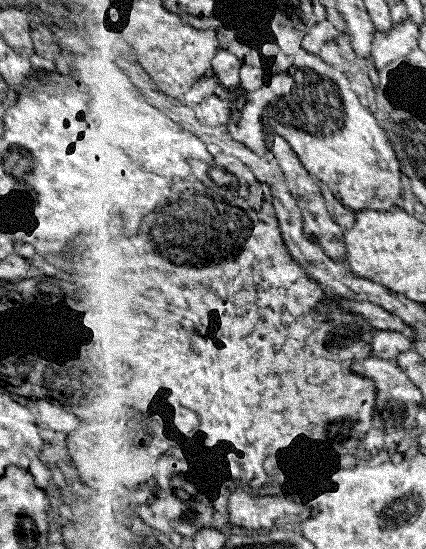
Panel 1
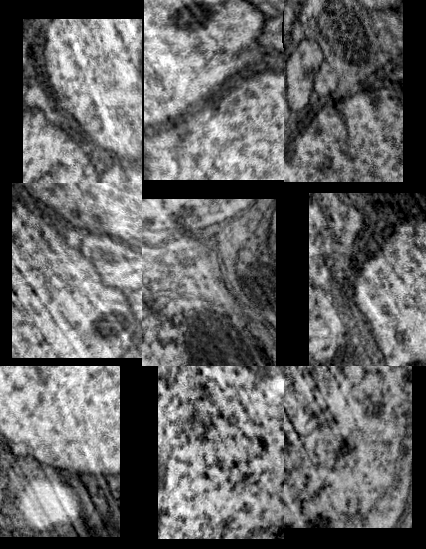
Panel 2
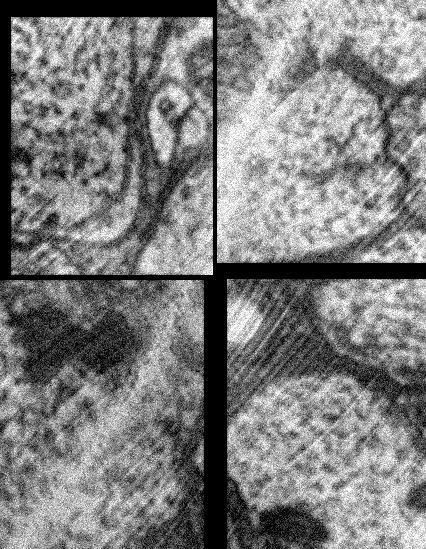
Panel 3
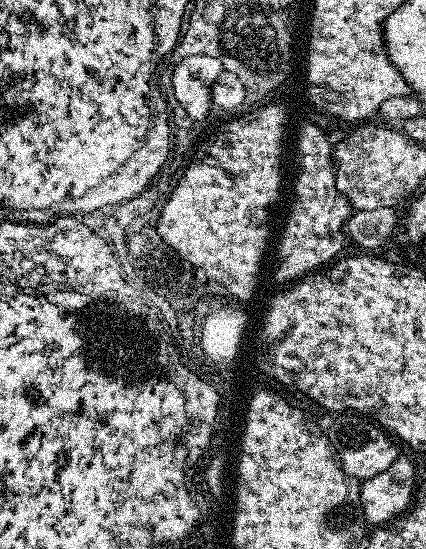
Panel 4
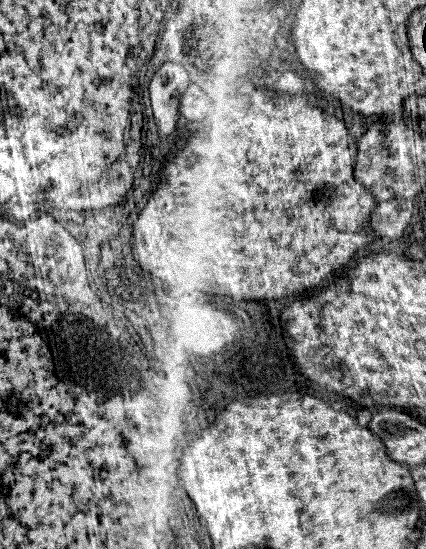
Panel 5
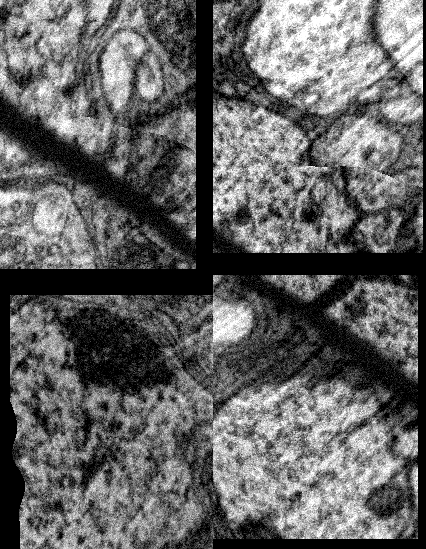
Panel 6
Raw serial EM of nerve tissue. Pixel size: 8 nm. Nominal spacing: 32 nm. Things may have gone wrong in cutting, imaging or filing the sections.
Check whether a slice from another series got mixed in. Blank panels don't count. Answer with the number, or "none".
1

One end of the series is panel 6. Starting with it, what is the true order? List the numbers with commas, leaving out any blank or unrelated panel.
6, 4, 3, 5, 2

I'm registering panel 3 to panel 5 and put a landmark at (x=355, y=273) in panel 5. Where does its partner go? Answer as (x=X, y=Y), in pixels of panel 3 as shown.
(x=389, y=245)

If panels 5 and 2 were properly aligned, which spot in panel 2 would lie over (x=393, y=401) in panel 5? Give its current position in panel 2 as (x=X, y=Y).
(x=106, y=230)

